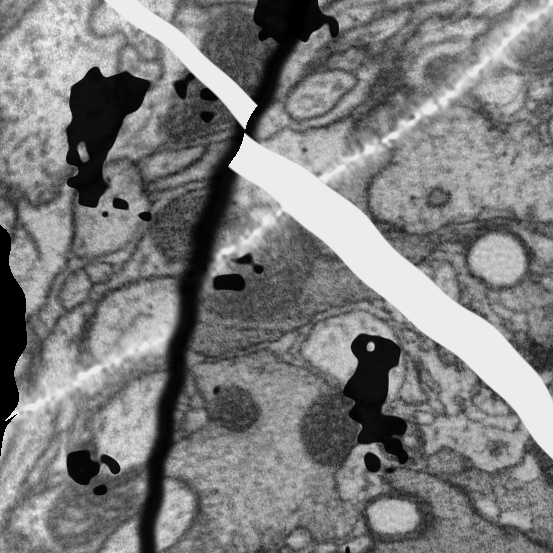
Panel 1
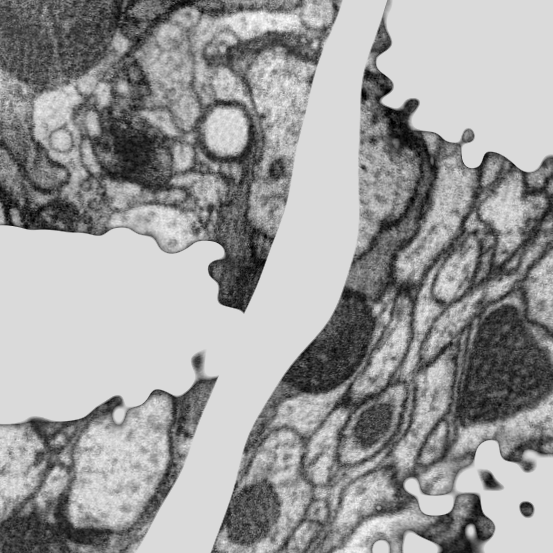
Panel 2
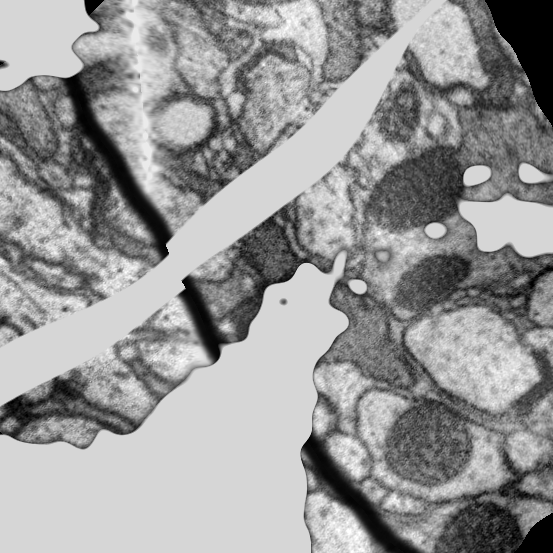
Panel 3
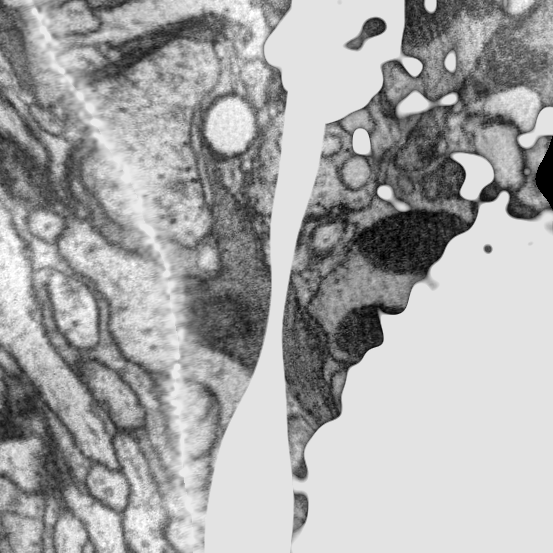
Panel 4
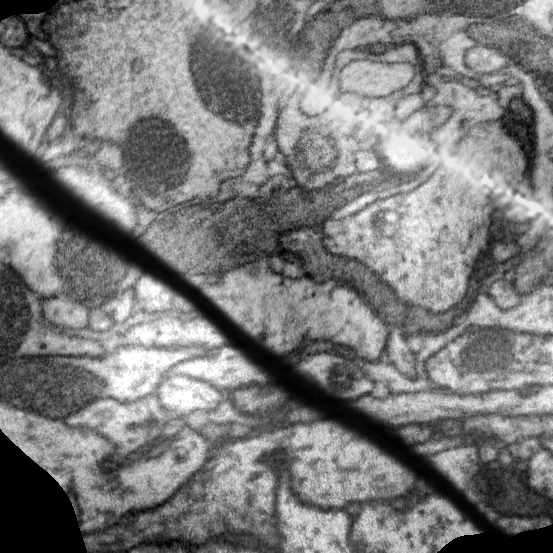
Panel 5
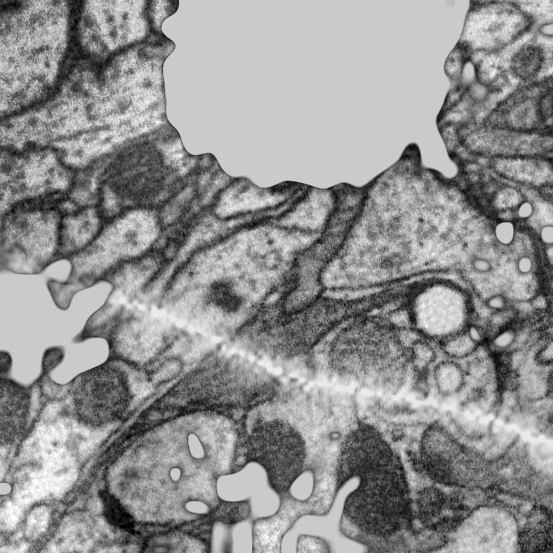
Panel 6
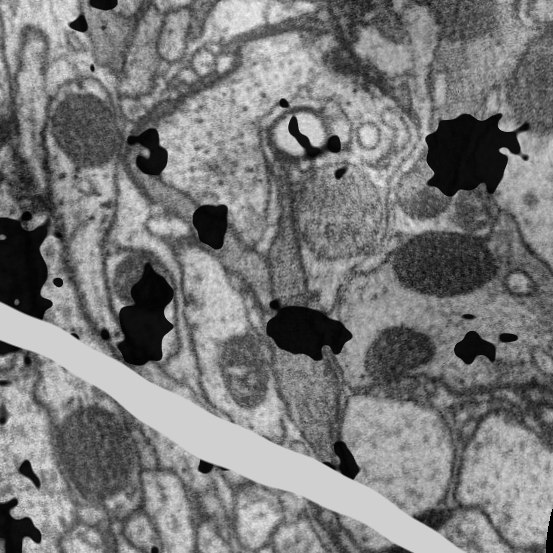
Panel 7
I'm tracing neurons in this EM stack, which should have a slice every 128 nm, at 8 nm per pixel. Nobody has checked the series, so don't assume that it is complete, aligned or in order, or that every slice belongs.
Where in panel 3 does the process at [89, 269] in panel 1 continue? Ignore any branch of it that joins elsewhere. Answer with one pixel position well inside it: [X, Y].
[373, 492]

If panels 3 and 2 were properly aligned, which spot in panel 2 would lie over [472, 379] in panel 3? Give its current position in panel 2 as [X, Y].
[133, 479]

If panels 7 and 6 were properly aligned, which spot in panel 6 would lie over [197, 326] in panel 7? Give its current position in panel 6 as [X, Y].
[246, 244]

